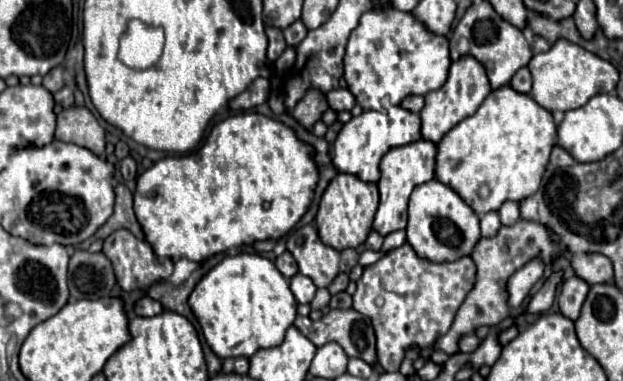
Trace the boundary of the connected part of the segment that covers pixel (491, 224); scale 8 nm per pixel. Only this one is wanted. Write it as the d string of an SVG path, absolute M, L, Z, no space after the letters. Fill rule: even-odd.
M495 211L481 217L481 235L483 237L493 237L499 231L499 227L501 227L501 221Z

